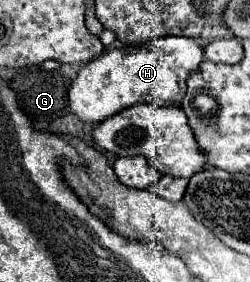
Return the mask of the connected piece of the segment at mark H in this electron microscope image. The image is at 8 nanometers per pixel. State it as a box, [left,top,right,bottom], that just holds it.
[67,36,203,124]

